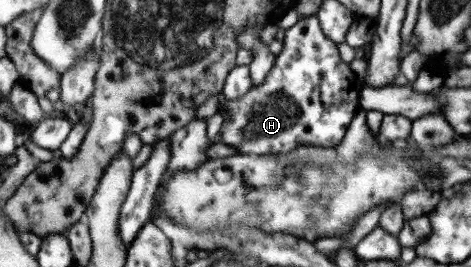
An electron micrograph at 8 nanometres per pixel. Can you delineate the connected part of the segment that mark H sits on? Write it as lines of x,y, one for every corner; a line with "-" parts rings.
315,16
300,17
295,25
280,33
285,36
282,49
275,56
275,63
263,78
263,83
238,99
225,99
217,108
217,113
221,113
225,120
216,140
243,155
285,155
299,145
331,148
345,137
351,118
361,109
358,97
365,85
349,65
341,61
336,44
323,36

